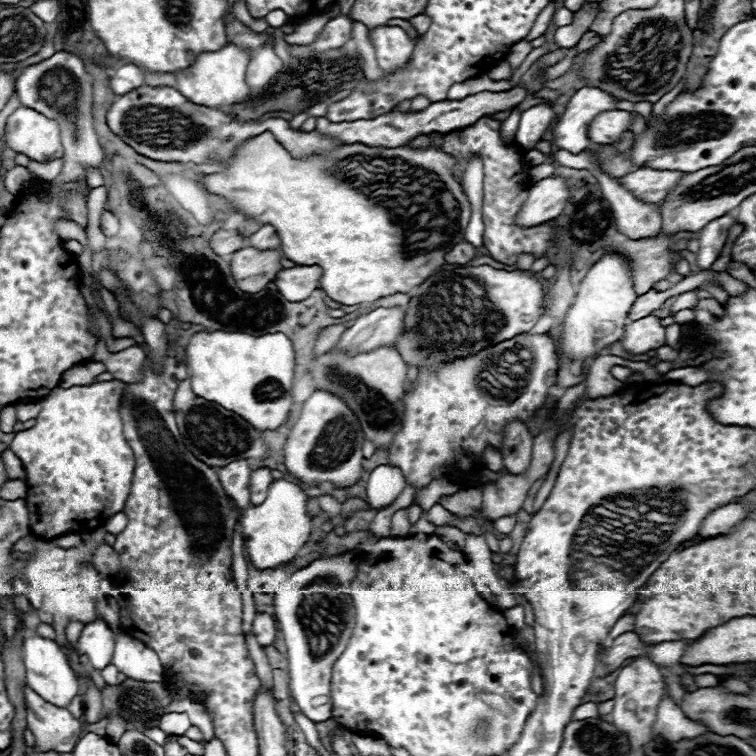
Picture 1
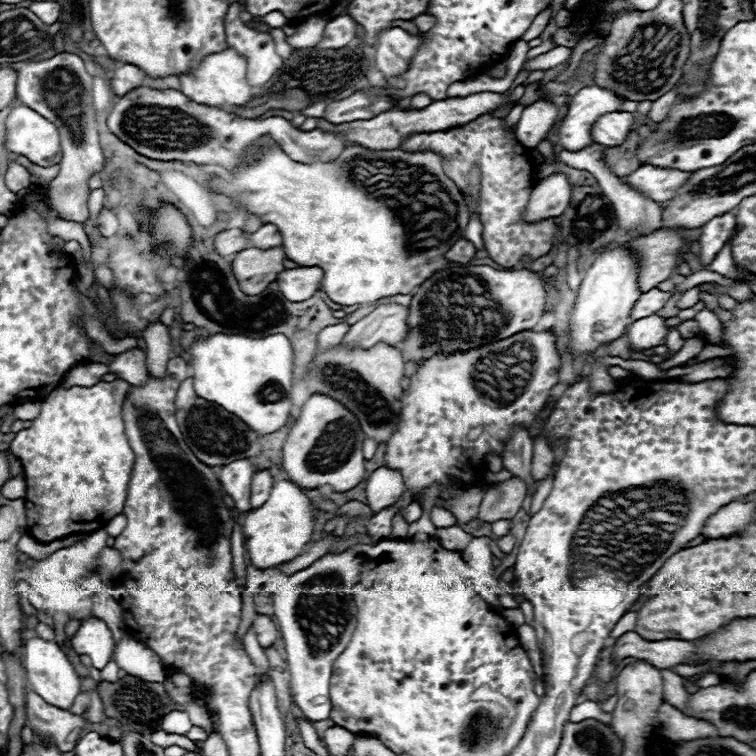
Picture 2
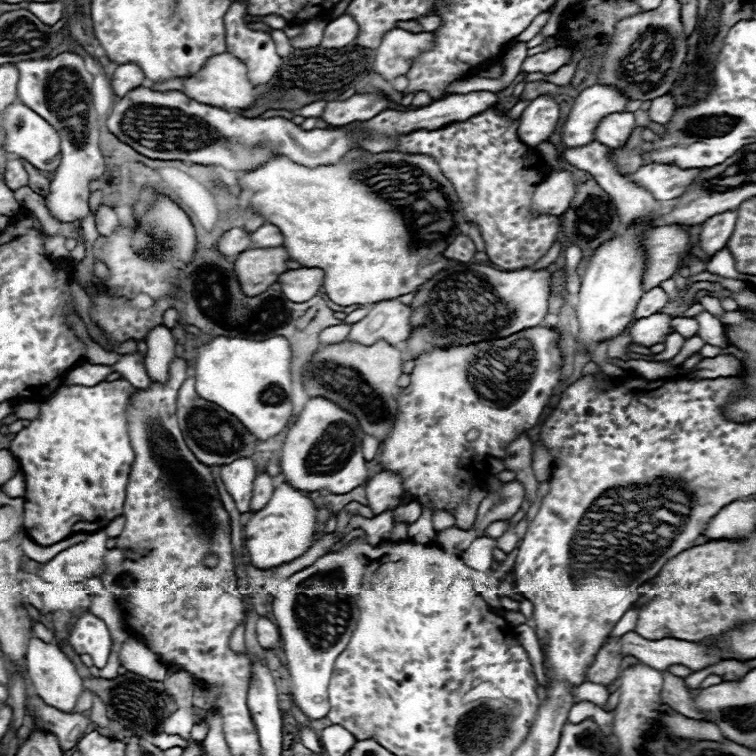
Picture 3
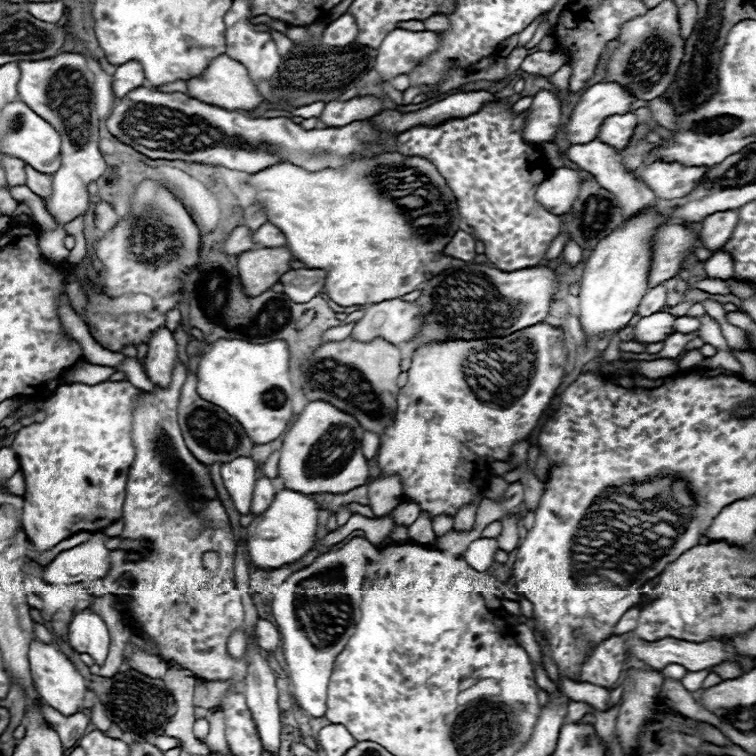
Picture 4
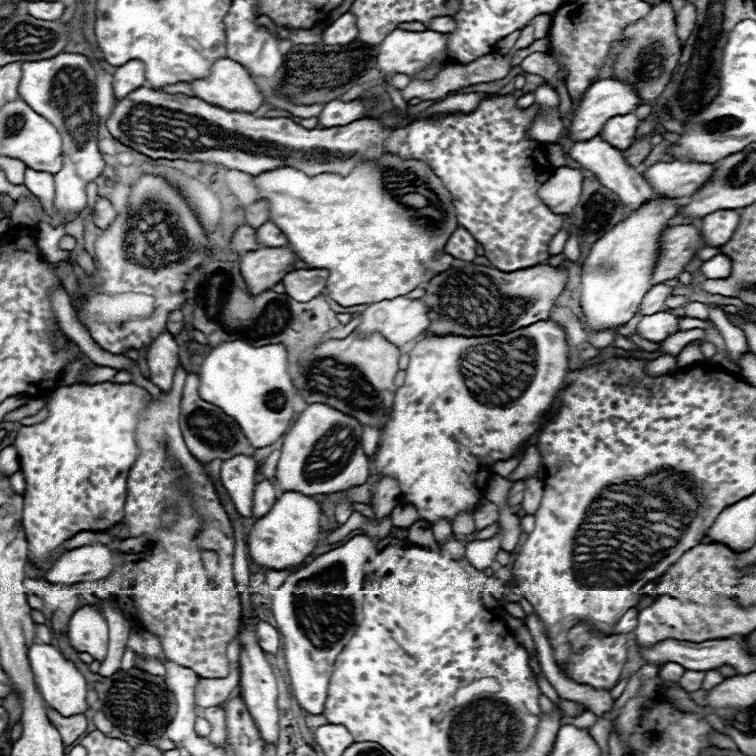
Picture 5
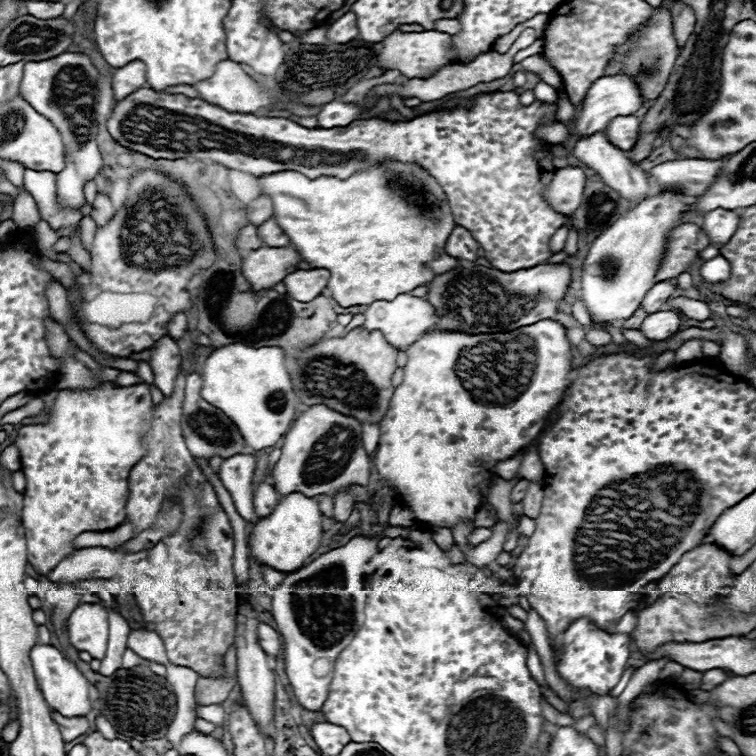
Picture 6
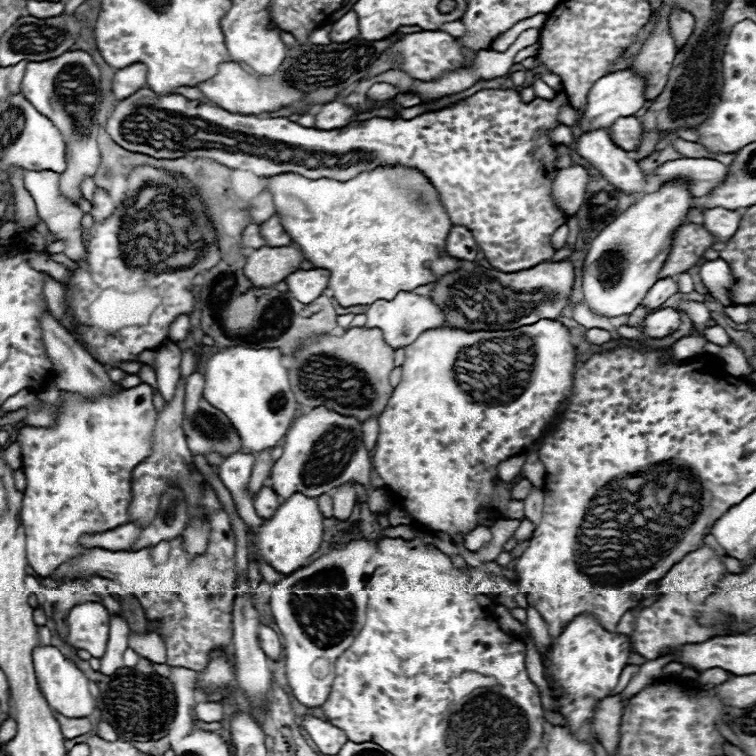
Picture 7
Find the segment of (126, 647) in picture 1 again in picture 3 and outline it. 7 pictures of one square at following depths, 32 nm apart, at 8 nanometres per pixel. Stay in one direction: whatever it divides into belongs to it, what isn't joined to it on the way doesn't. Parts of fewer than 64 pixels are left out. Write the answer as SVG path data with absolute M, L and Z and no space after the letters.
M133 638L124 642L119 653L119 660L127 671L149 680L163 681L168 671L167 665L157 654Z

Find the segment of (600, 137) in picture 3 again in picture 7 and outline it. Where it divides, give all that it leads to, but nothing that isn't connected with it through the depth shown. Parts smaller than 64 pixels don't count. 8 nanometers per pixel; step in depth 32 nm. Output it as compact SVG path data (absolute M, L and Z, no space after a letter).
M626 116L616 120L610 128L610 138L616 146L620 146L622 150L634 150L640 144L642 138L642 122L636 116Z

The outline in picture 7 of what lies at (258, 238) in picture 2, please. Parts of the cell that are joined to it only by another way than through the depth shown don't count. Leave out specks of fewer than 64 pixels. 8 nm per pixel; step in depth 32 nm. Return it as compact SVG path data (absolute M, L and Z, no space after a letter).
M272 216L270 220L266 220L262 226L260 226L260 236L266 240L268 246L288 246L292 240L290 236L284 232L284 228L280 226L280 220L278 216Z

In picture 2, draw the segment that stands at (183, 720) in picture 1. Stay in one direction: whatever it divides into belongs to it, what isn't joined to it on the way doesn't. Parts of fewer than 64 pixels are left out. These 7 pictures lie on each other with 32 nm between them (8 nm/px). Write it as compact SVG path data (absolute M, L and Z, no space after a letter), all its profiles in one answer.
M170 712L162 720L162 730L168 734L186 734L190 730L190 716L186 712Z

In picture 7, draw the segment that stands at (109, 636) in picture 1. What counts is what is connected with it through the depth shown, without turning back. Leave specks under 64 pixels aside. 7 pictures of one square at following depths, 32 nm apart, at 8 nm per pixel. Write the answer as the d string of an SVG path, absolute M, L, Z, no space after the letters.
M100 602L76 604L68 614L68 644L102 658L108 642L108 610Z

